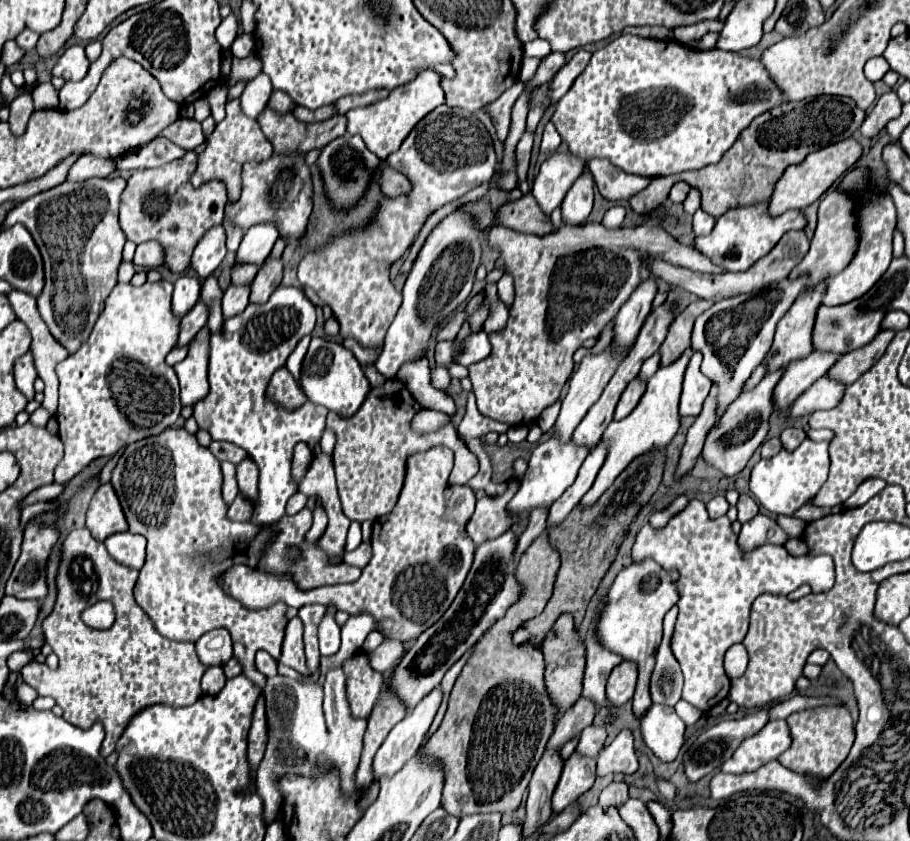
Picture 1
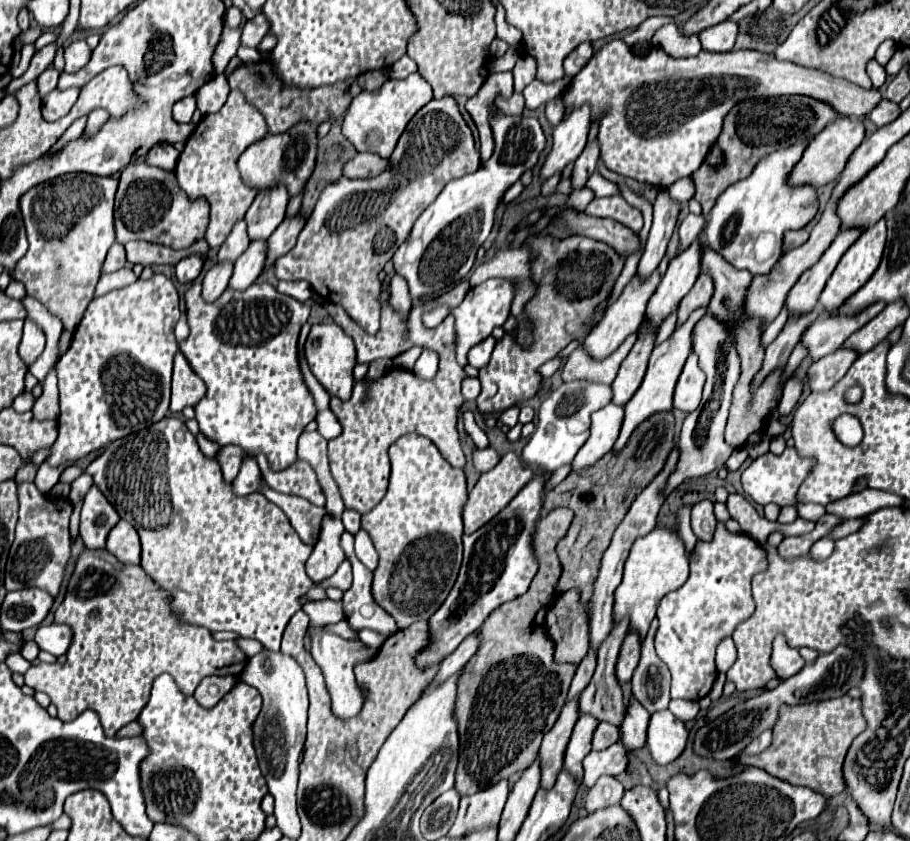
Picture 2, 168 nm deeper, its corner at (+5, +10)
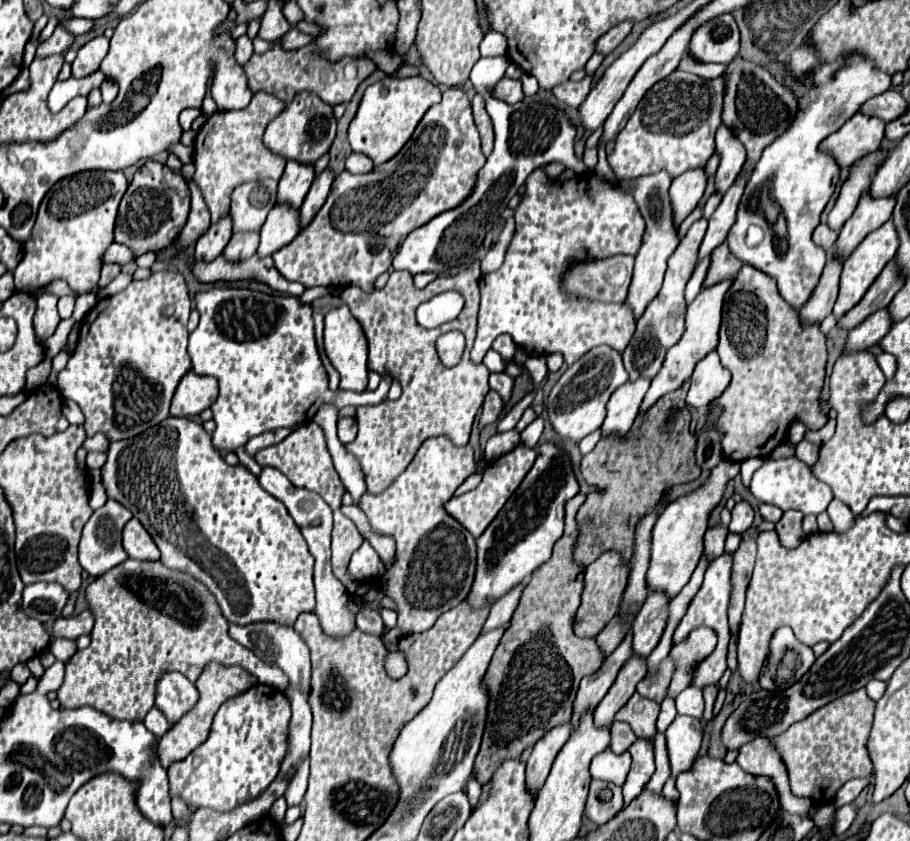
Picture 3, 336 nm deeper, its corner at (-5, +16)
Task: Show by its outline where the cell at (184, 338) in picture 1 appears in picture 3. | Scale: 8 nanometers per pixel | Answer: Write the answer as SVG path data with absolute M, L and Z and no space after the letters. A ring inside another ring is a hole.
M250 230L250 232L234 232L234 236L230 238L228 246L224 248L224 256L226 260L246 260L250 258L256 248L258 248L258 240L260 240L260 232L258 230Z

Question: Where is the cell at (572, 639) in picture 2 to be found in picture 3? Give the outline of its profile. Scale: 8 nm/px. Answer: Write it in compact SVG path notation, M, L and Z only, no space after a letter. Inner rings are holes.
M610 550L604 552L598 560L594 560L588 568L586 568L586 588L582 592L582 604L576 612L576 622L574 622L574 632L576 636L582 638L594 638L600 628L604 628L604 624L608 620L612 620L612 616L618 612L622 594L628 586L628 574L630 574L630 564L622 562L622 556L618 550Z

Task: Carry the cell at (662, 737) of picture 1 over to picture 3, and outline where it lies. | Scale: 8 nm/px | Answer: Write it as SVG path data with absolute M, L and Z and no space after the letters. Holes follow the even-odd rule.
M676 716L666 730L668 756L670 756L671 775L677 777L680 772L692 768L700 744L702 744L702 724L690 716Z

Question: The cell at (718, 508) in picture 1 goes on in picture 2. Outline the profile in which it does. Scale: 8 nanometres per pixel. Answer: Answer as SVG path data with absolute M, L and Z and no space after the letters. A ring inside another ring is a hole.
M700 500L692 508L692 530L694 530L694 534L702 540L710 540L710 536L714 534L714 526L716 526L714 502L712 500Z

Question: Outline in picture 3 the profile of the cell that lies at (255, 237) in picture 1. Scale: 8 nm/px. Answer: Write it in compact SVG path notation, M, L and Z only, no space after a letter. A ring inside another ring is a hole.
M288 162L284 176L278 182L278 204L288 202L292 208L300 208L304 196L314 180L314 164Z

